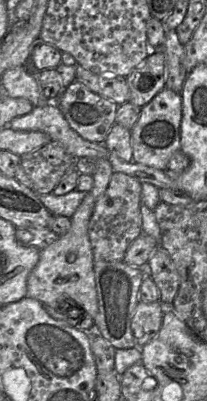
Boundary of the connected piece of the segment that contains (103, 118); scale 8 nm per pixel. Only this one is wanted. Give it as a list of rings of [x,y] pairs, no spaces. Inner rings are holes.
[[[77,80],[64,89],[58,101],[58,107],[70,127],[81,138],[90,142],[104,143],[111,127],[116,124],[115,116],[118,105],[92,92]]]

